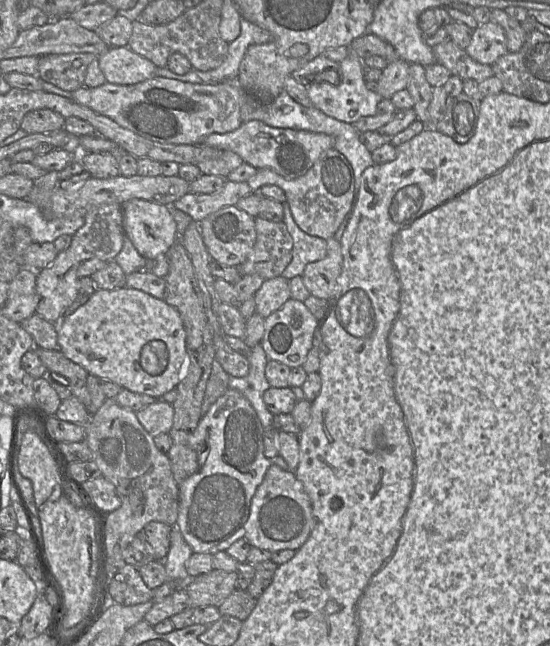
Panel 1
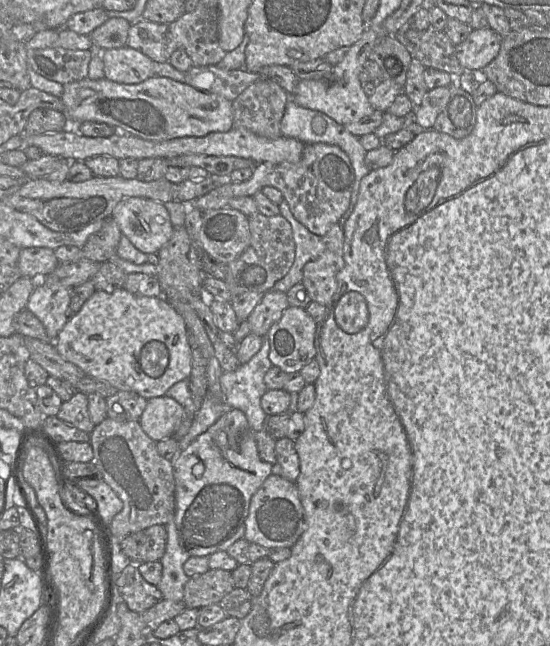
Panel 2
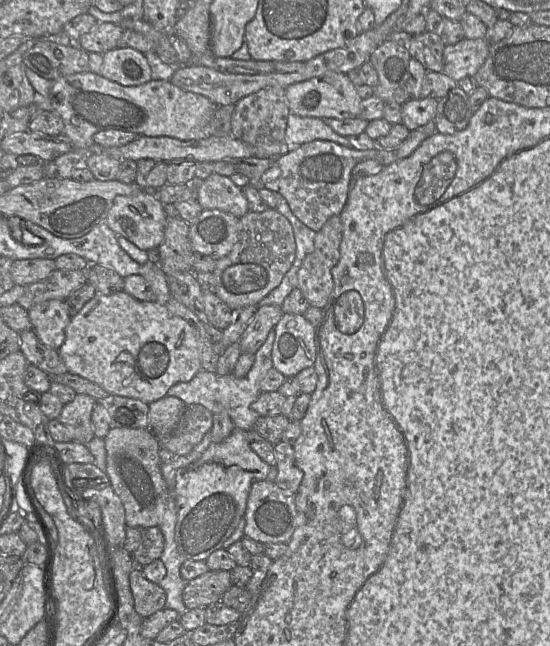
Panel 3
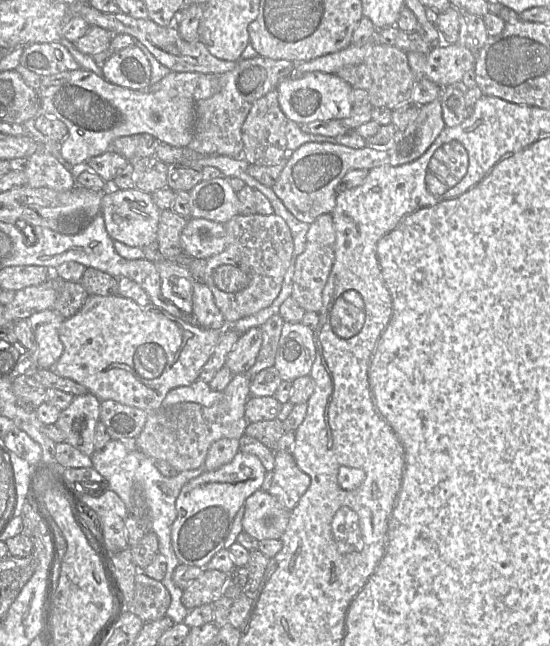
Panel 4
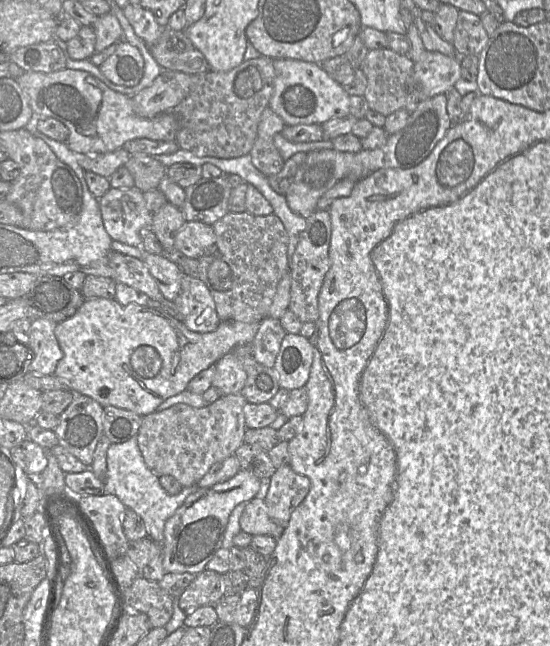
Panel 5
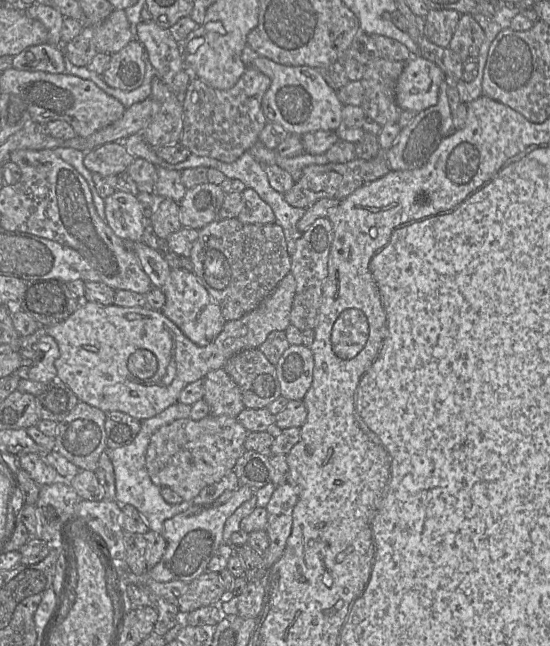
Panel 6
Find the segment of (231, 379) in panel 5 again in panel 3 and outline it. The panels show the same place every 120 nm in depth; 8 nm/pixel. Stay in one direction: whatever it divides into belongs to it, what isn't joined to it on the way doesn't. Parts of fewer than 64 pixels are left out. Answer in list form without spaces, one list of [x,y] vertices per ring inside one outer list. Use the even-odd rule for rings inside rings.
[[[264,305],[257,309],[240,339],[242,353],[255,354],[283,315],[282,307]]]

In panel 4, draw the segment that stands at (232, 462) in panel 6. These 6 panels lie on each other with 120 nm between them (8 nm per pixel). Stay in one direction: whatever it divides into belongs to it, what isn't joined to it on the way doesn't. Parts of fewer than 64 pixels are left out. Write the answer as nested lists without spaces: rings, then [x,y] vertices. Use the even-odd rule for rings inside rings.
[[[248,373],[234,375],[223,391],[222,399],[211,407],[195,402],[174,404],[149,411],[146,423],[135,438],[137,448],[154,460],[164,460],[178,472],[200,467],[210,446],[222,438],[240,439],[249,424],[245,405],[250,394],[251,378]]]

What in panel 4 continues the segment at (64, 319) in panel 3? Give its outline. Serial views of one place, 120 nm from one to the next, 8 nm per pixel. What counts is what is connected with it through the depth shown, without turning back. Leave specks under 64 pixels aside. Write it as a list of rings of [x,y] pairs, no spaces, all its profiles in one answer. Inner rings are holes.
[[[52,308],[34,313],[27,319],[37,342],[35,367],[53,369],[62,355],[63,344],[59,338],[59,328],[64,320]]]

